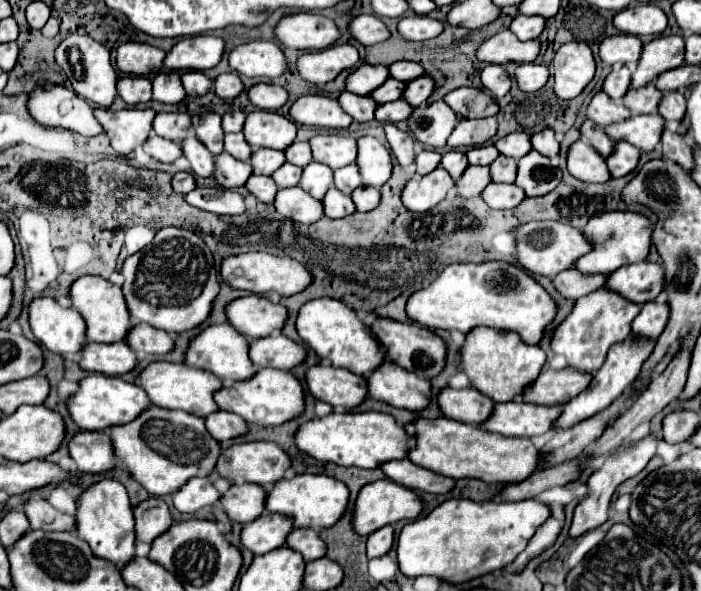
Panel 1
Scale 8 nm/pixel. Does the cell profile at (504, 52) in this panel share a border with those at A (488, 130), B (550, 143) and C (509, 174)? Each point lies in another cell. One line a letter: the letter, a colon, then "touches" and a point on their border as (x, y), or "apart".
A: apart
B: apart
C: apart

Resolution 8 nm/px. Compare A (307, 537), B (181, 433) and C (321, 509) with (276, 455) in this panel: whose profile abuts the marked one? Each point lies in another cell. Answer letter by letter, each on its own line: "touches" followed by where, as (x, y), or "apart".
A: apart
B: touches (217, 461)
C: touches (278, 480)

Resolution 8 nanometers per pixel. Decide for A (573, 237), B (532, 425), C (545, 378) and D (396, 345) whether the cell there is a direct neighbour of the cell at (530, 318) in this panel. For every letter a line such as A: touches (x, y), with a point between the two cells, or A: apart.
A: touches (524, 269)
B: apart
C: apart
D: touches (418, 323)

